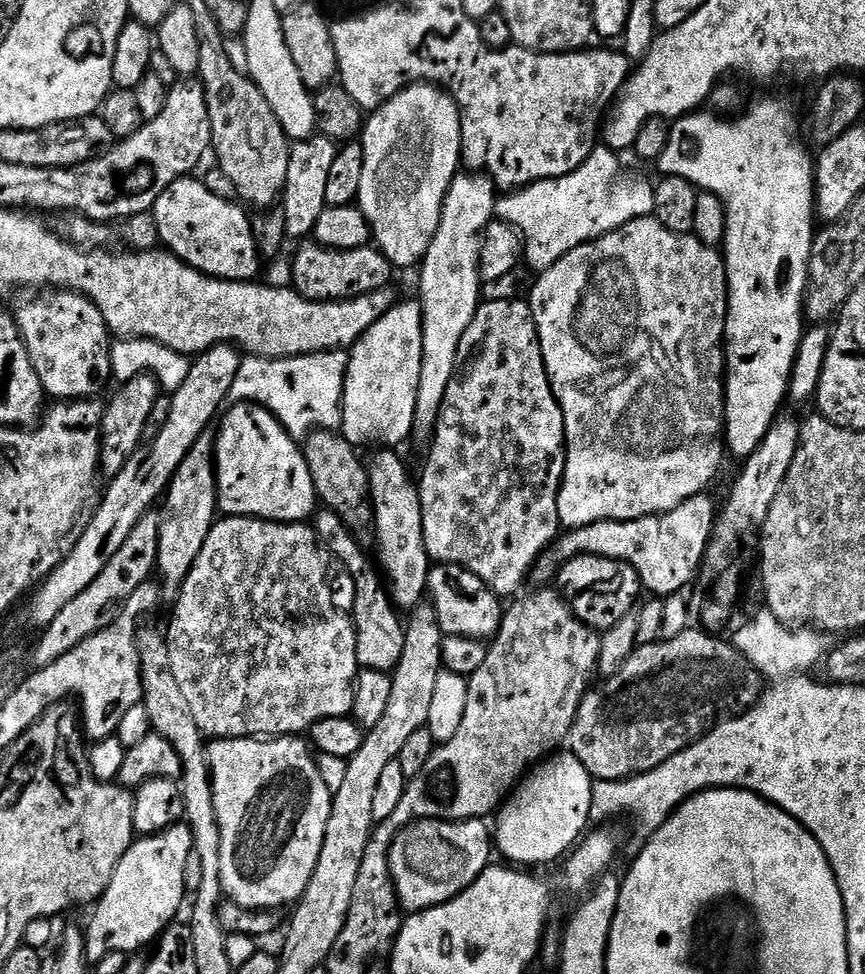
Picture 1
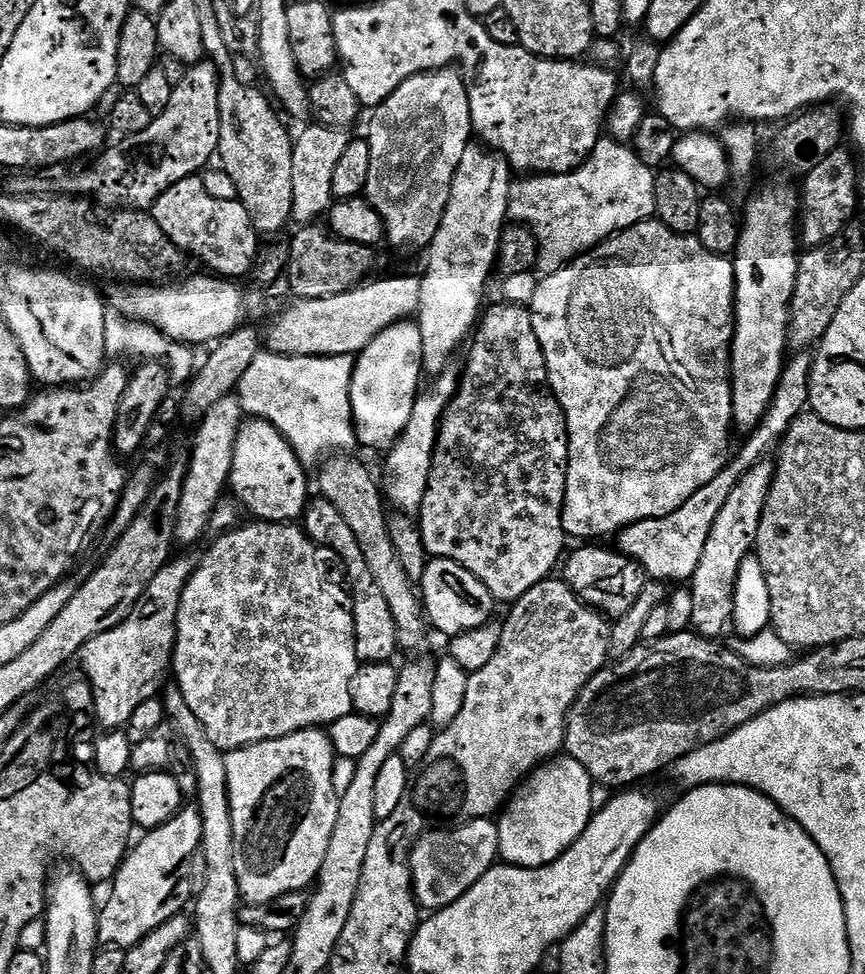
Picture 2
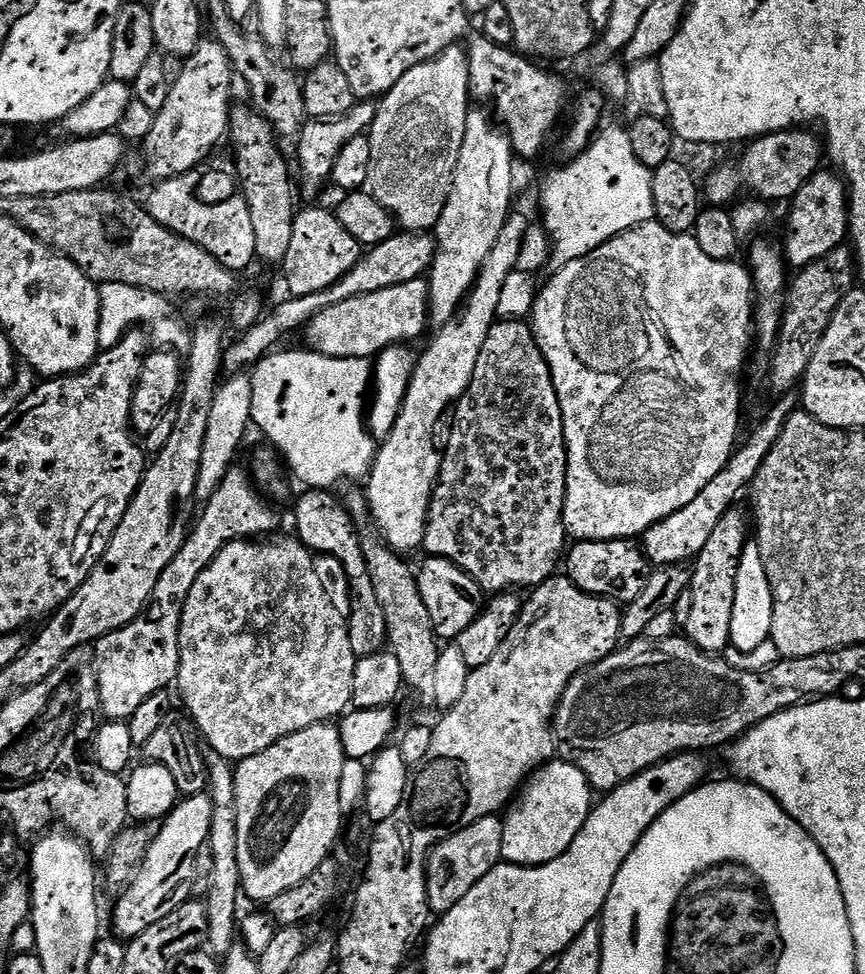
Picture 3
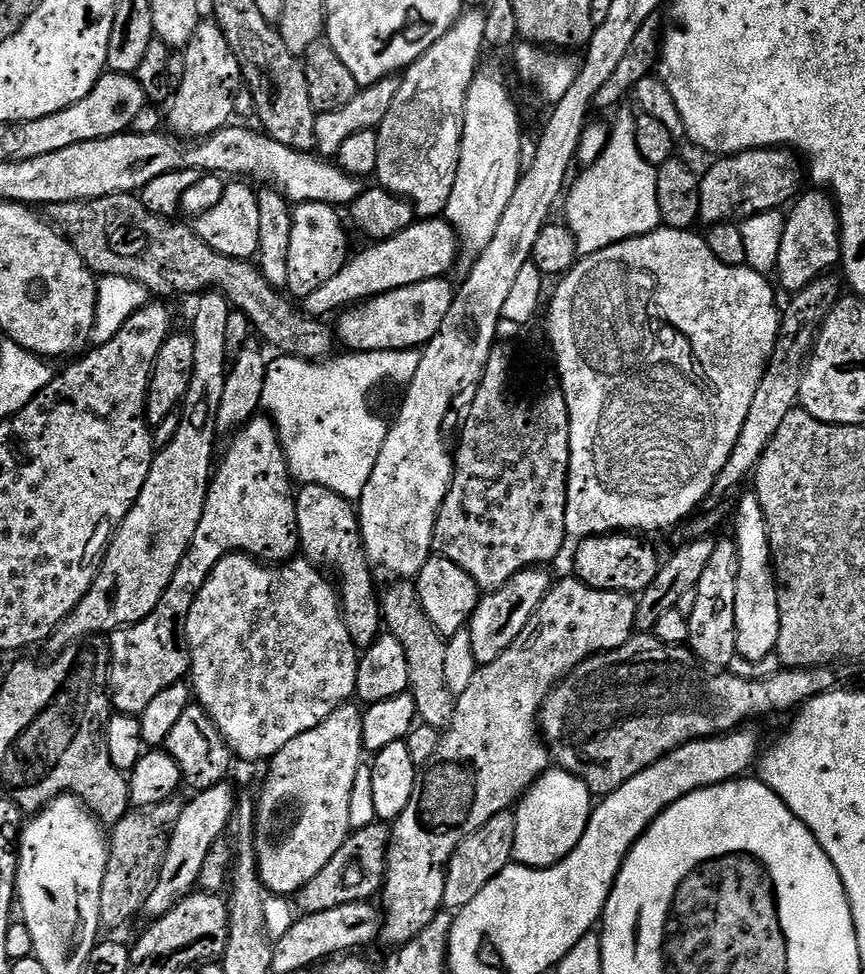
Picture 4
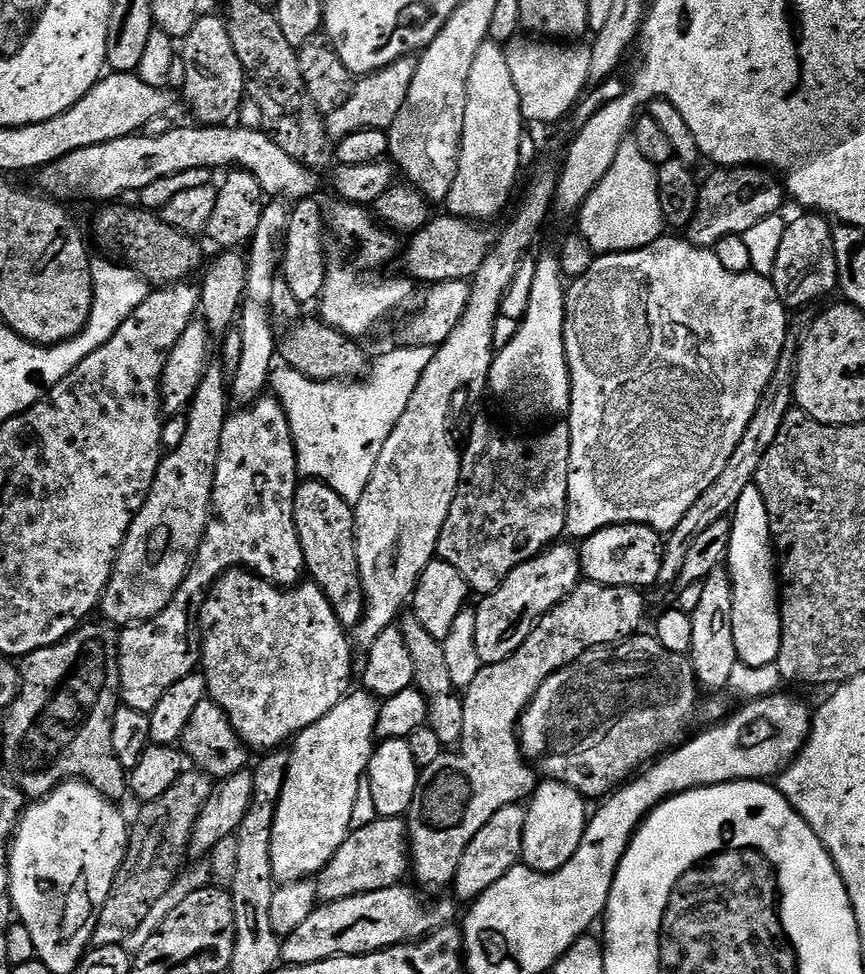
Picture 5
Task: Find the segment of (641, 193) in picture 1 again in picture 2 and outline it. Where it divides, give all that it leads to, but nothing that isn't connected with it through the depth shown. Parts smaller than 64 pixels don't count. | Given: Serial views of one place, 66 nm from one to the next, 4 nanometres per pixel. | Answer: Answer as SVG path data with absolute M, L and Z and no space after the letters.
M601 138L587 160L572 172L561 176L529 175L515 181L508 195L508 214L517 225L528 228L536 237L537 260L535 271L541 277L549 276L575 260L577 256L613 237L630 226L651 220L656 215L654 206L654 182L656 172L647 168L627 143Z

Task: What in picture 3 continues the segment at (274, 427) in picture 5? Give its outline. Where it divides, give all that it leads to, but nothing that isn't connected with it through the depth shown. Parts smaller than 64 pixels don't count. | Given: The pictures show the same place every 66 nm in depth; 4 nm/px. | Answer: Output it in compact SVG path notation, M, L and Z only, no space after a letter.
M234 466L226 478L222 478L222 486L218 486L203 505L204 513L195 517L182 550L178 550L174 562L162 570L162 578L158 578L158 586L154 586L151 601L140 617L96 641L96 677L100 683L102 712L108 720L131 720L134 710L138 710L146 698L165 691L167 684L177 683L182 610L186 598L190 598L190 590L194 590L194 582L198 582L198 574L202 574L230 542L264 538L277 531L280 520L271 508L273 505L262 495L253 477L245 469L244 472L240 466Z

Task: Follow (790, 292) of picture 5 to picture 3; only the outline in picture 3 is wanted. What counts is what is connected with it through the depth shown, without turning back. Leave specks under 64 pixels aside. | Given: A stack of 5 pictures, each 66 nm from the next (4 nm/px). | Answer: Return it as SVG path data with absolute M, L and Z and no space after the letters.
M835 171L832 172L814 173L810 182L791 198L792 209L788 212L788 233L782 243L782 255L791 267L793 264L793 269L799 270L810 266L810 262L818 262L818 258L826 258L830 250L841 247L849 239L848 186Z

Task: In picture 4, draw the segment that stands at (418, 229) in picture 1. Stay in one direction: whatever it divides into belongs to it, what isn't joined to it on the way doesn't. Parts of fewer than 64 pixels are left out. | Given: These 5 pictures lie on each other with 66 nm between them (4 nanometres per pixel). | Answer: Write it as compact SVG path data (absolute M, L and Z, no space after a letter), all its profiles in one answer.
M468 10L461 14L452 29L442 34L442 38L438 38L438 42L434 42L434 46L430 46L430 50L426 50L422 58L418 58L409 68L404 69L399 77L398 94L394 94L394 102L391 103L386 118L382 118L376 132L378 166L374 177L375 183L390 194L408 201L417 217L443 217L446 206L450 202L450 190L454 190L454 178L458 178L466 94L481 67L480 55L486 52L485 34L486 18L483 11Z

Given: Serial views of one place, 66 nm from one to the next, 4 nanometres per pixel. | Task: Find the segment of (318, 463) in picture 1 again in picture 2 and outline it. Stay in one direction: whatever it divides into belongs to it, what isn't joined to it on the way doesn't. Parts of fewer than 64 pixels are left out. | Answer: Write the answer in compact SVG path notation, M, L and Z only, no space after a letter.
M333 454L319 465L319 495L342 513L342 518L354 533L354 538L358 538L358 546L366 558L366 566L370 566L370 574L374 574L374 582L378 582L378 590L382 590L382 595L386 597L390 614L394 614L400 648L403 651L416 652L423 646L428 632L430 633L430 625L424 614L424 601L418 591L417 581L406 574L406 568L402 566L402 560L398 558L398 552L390 538L390 512L386 507L385 493L378 480L372 477L371 470L354 457L352 454Z

